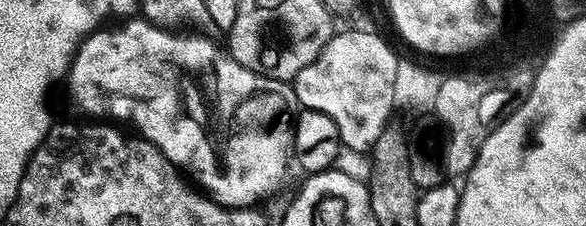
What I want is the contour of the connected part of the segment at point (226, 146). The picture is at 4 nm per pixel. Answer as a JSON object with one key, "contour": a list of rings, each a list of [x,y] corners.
{"contour":[[[141,16],[122,22],[125,23],[122,26],[115,27],[114,30],[105,30],[106,28],[94,30],[77,50],[77,55],[74,56],[67,75],[69,94],[73,97],[74,104],[83,113],[93,114],[89,116],[97,120],[106,118],[116,120],[118,123],[130,122],[134,126],[132,129],[140,137],[146,138],[151,144],[155,144],[155,148],[159,148],[159,152],[163,152],[163,156],[167,156],[167,160],[171,160],[173,166],[176,166],[178,170],[188,175],[208,197],[212,198],[214,202],[218,202],[220,206],[228,206],[235,210],[244,210],[246,208],[256,207],[258,204],[261,204],[257,202],[271,197],[280,188],[281,181],[285,178],[285,169],[288,168],[289,162],[291,166],[290,147],[293,145],[293,123],[295,121],[295,109],[293,110],[295,99],[292,85],[288,81],[279,78],[268,78],[267,76],[256,74],[247,68],[243,68],[234,58],[226,56],[222,52],[222,49],[220,52],[211,41],[205,38],[196,38],[198,36],[196,33],[172,32],[170,29],[161,29],[145,21]]]}

